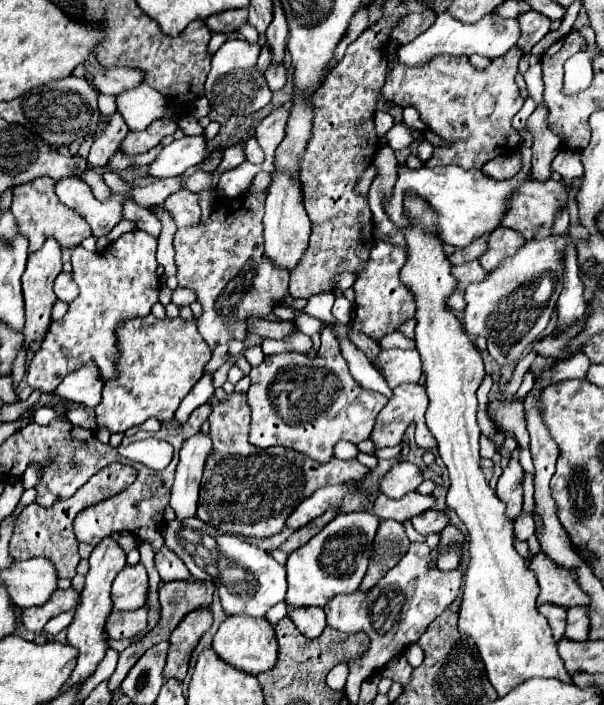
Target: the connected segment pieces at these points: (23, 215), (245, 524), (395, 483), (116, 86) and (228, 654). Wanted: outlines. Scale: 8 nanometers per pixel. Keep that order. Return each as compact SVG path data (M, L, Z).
M38 177L30 183L24 183L12 189L12 213L22 233L30 237L30 253L34 249L40 249L46 237L54 237L62 247L72 247L72 245L80 245L86 237L92 235L90 225L86 225L86 221L82 221L82 217L78 217L74 209L66 209L66 205L58 201L54 193L54 185L56 185L54 179Z
M230 393L226 401L212 397L210 403L212 413L208 415L208 423L212 453L204 463L196 517L220 533L256 539L276 535L284 529L286 517L296 509L296 505L304 497L310 497L316 489L346 481L362 481L370 473L370 469L358 459L330 459L328 463L320 465L304 453L286 447L254 449L254 445L248 443L250 407L246 405L246 395Z
M408 461L396 463L378 483L378 489L388 497L404 497L422 483L422 471Z
M112 67L112 69L98 69L94 75L88 77L90 85L106 95L118 95L142 83L142 73L128 67Z
M250 615L226 617L226 621L220 625L220 629L214 635L212 647L218 653L218 657L222 657L226 663L230 663L236 669L242 669L246 673L250 671L254 675L272 669L276 663L276 657L278 657L274 627L268 623L266 617L250 617Z

